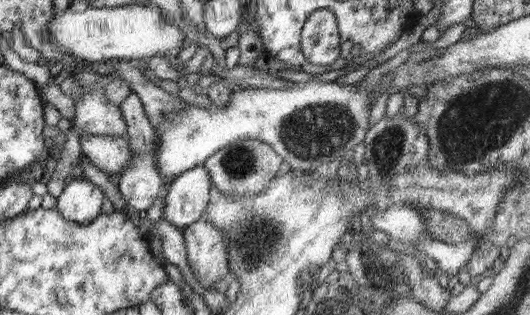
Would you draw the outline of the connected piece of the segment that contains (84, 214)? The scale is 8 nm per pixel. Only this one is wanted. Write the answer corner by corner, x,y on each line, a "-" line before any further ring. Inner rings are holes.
76,173
73,175
73,180
64,186
63,192
56,199
55,208
65,220
86,225
102,213
101,206
103,206
105,194
101,187

